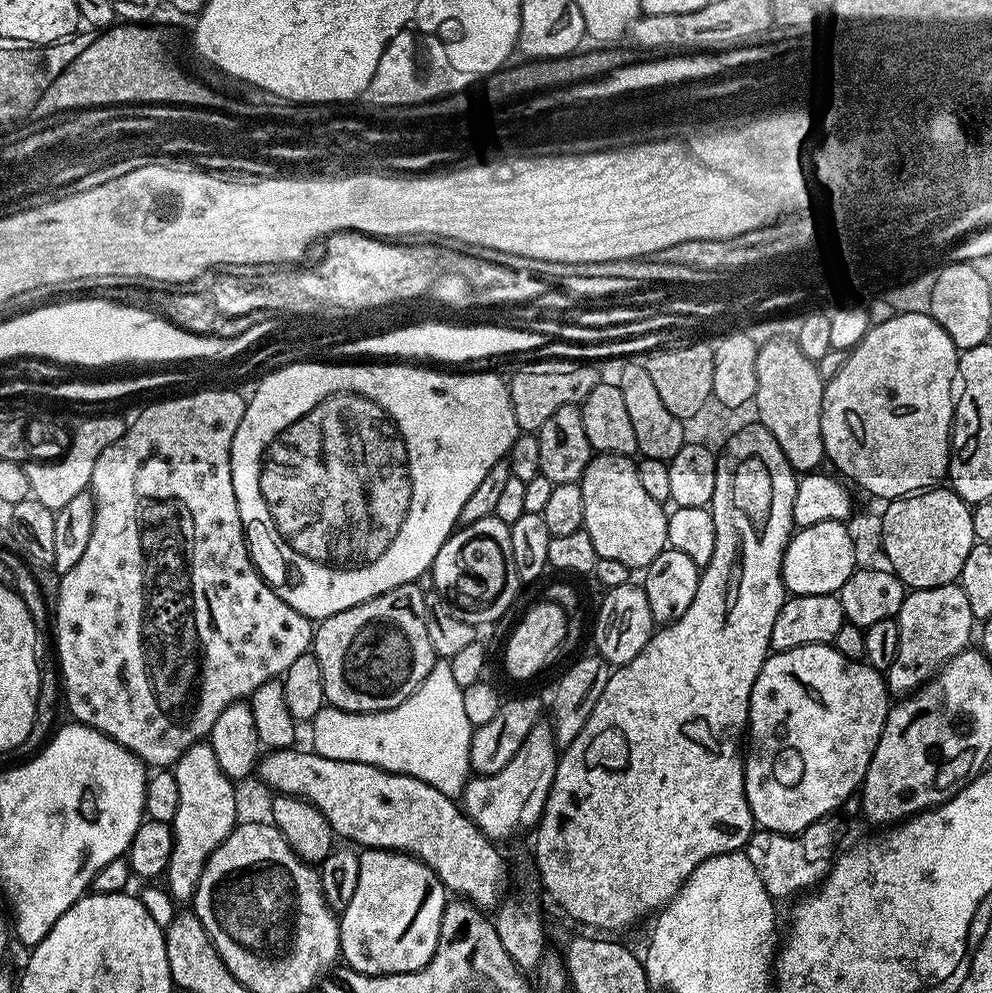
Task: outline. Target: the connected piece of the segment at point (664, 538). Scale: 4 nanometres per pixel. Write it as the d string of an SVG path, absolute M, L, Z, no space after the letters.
M593 455L592 461L579 478L582 490L582 514L584 532L590 534L594 550L599 558L614 558L629 570L643 570L664 548L668 547L668 512L661 501L650 498L638 479L637 461L631 456Z

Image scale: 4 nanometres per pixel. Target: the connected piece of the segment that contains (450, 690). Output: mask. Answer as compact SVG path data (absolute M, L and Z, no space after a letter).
M437 659L430 674L416 687L414 694L385 712L347 712L325 706L314 714L311 751L322 758L373 764L387 772L418 778L453 798L463 797L472 763L470 742L474 725L462 706L464 689L454 682L448 660Z

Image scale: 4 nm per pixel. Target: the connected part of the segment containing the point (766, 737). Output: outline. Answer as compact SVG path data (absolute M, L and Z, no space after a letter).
M832 644L798 646L794 650L782 650L769 654L754 682L754 690L750 694L750 706L748 707L747 731L750 733L750 740L752 736L752 745L749 748L747 745L746 748L744 789L752 811L753 821L766 831L804 834L812 823L818 823L824 816L829 816L840 810L846 802L846 798L856 794L864 783L864 775L870 766L870 758L878 746L878 738L882 734L882 726L888 717L889 707L890 693L885 677L864 660L851 660L846 658L846 654L838 654L838 650Z

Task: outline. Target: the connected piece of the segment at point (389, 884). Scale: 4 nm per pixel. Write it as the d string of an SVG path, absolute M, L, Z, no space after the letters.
M365 848L359 853L358 881L350 906L339 913L340 952L345 965L367 976L385 976L417 972L434 958L442 914L450 893L443 882L416 856L406 852L388 852L385 848Z

